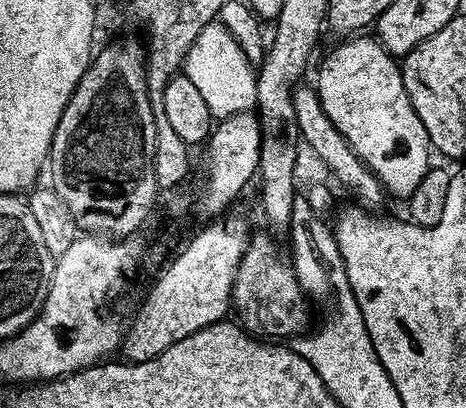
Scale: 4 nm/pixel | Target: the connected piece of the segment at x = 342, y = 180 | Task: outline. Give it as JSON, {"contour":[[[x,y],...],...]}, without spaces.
{"contour":[[[308,84],[297,85],[292,92],[294,100],[295,119],[298,120],[300,137],[306,146],[318,156],[319,160],[330,170],[331,174],[338,180],[339,184],[353,194],[355,201],[365,208],[376,208],[383,198],[386,198],[386,191],[376,179],[372,171],[360,161],[359,156],[350,149],[348,141],[342,136],[330,118],[326,116],[321,106],[315,87]]]}

